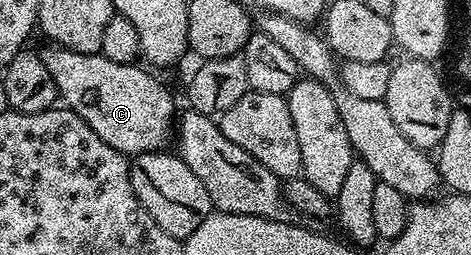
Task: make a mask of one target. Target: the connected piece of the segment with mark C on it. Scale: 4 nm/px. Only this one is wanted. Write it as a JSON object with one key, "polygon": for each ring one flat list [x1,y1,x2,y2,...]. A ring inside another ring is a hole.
{"polygon":[[45,43,45,46,39,49,40,57,47,65,51,73,51,79,54,80,60,100,68,108,88,123,111,147,115,147,121,153,126,155,136,155,139,153,155,153,166,148,170,144,171,130,175,125,175,113,173,117,173,97,169,94,169,89,157,77,152,77,148,73,148,68,140,69,140,64,120,65,111,63,111,59,101,56,100,53,80,53,65,49,62,45,56,43]]}

